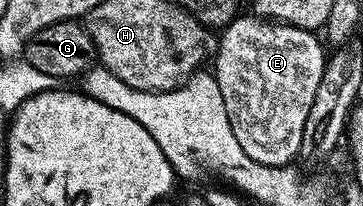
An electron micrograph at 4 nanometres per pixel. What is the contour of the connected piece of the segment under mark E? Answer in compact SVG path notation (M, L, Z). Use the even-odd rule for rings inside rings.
M259 16L251 17L237 17L236 21L231 22L223 33L219 35L218 49L214 59L214 67L216 66L214 77L218 88L222 88L222 100L226 100L226 116L230 116L230 124L234 128L234 136L238 136L238 144L242 144L242 152L246 152L246 156L250 156L250 160L254 160L263 166L283 166L288 168L295 163L292 161L297 161L300 158L302 140L306 136L306 120L310 120L310 108L314 108L314 100L318 96L318 88L324 83L324 68L326 65L326 54L324 58L324 50L326 51L326 46L321 39L321 43L316 39L319 37L311 30L285 26L282 22L265 20Z

